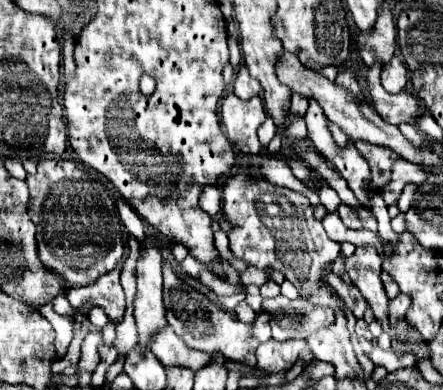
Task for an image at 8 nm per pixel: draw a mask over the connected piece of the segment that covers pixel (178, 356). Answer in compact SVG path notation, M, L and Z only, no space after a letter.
M164 328L152 338L150 350L154 356L168 368L168 366L188 366L190 370L200 370L200 366L208 366L212 362L212 354L198 352L188 348L180 336L172 332L172 328Z

